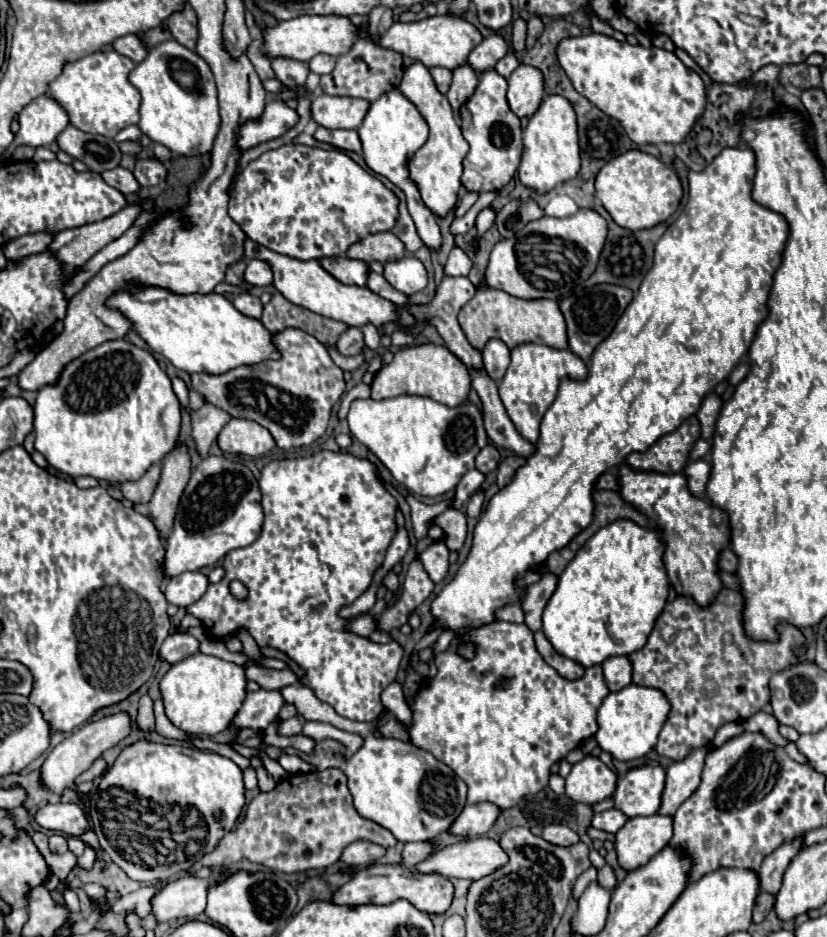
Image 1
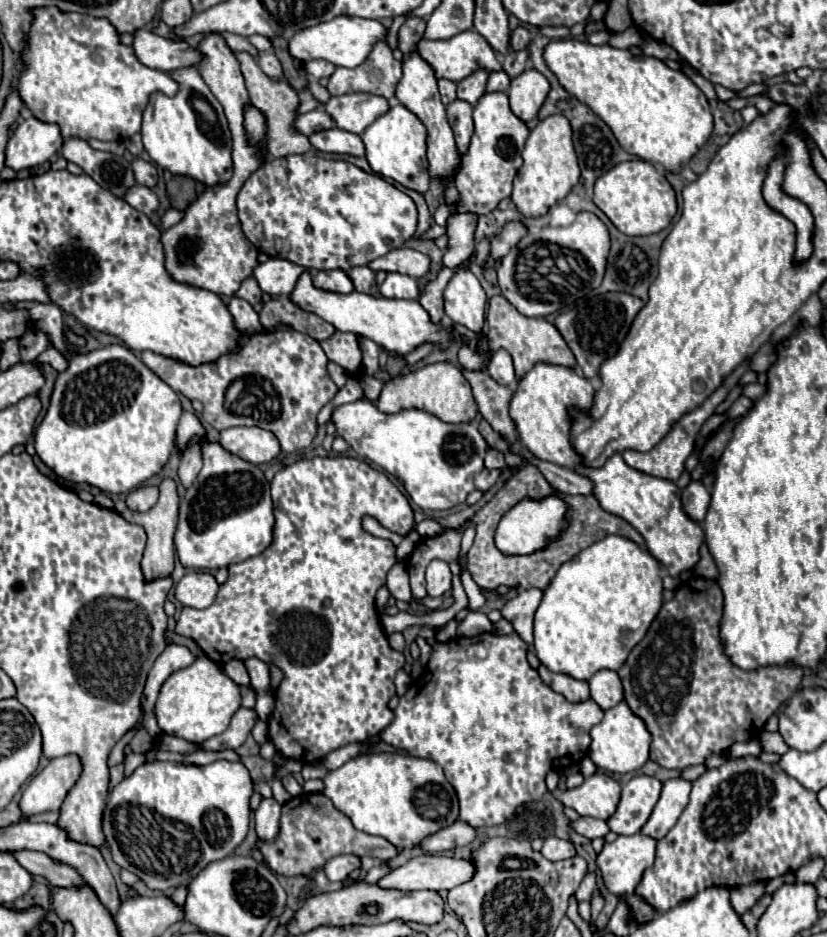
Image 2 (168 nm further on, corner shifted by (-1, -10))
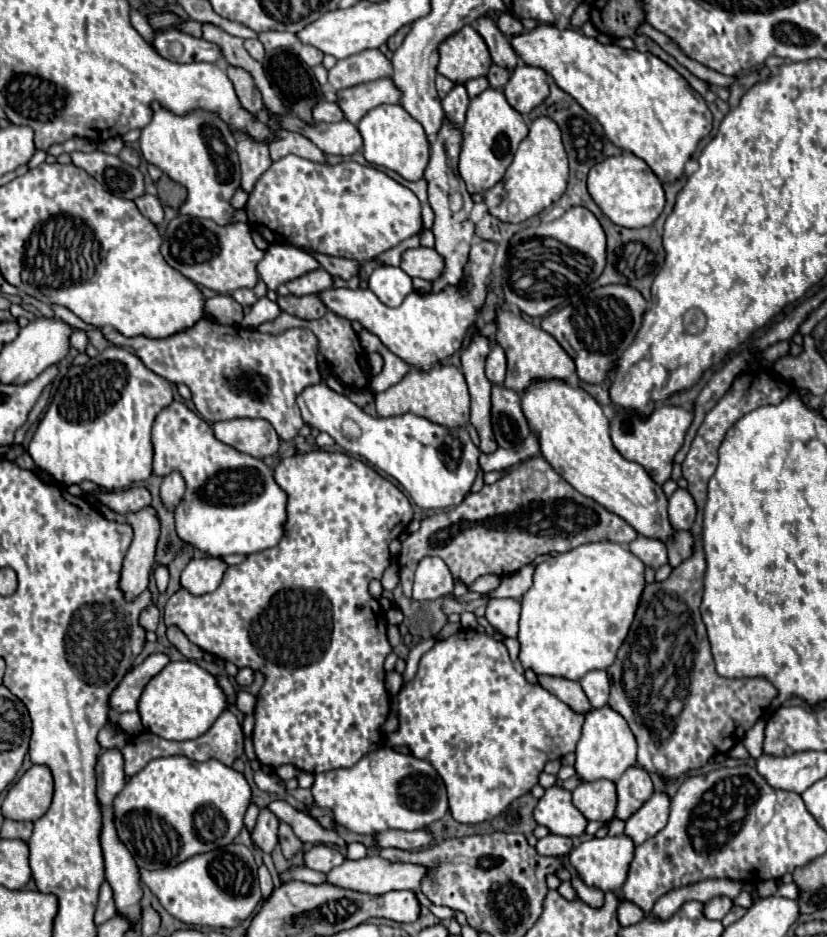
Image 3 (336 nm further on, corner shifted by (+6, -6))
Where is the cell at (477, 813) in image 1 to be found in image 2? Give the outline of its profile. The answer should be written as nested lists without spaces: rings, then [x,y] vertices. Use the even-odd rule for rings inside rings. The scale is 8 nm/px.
[[[457,820],[457,822],[453,822],[453,826],[441,828],[437,834],[431,834],[429,838],[421,840],[419,842],[419,848],[423,852],[437,854],[437,852],[443,852],[443,850],[451,850],[451,848],[457,848],[457,846],[465,846],[473,838],[475,838],[475,828],[471,828],[469,824]]]

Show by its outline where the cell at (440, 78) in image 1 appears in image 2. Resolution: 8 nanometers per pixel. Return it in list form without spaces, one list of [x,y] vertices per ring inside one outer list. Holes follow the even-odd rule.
[[[439,80],[439,92],[441,92],[441,100],[445,106],[455,100],[455,88],[457,86],[451,80]]]

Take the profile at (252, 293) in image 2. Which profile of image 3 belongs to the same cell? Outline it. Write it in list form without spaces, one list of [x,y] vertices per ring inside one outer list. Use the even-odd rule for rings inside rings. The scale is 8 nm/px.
[[[240,288],[232,294],[242,306],[252,306],[258,300],[258,294],[254,292],[254,288]]]

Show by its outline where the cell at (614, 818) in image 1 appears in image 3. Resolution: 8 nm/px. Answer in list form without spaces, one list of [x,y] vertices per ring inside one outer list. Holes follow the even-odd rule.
[[[558,786],[548,788],[540,798],[534,808],[534,818],[538,824],[550,828],[550,832],[558,836],[582,836],[588,826],[582,812],[574,808],[570,792]]]

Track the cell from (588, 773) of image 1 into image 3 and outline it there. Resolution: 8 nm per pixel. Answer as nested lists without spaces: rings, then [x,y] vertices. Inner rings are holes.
[[[612,780],[582,782],[572,792],[574,806],[588,818],[610,822],[616,810],[616,788]]]

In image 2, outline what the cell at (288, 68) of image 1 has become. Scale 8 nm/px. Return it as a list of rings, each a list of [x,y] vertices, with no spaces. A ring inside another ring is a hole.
[[[259,52],[257,56],[257,64],[261,66],[261,70],[269,76],[269,78],[275,78],[275,80],[283,80],[283,70],[281,70],[281,64],[277,60],[277,56],[273,52],[265,54],[265,52]]]

